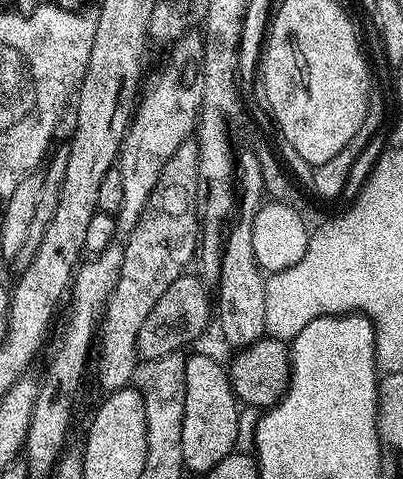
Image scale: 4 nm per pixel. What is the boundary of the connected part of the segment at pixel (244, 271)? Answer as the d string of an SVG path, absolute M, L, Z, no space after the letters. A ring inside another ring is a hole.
M252 150L237 153L236 156L236 188L240 193L242 217L229 225L222 245L222 265L220 278L216 285L216 328L237 350L249 347L250 344L267 335L266 331L266 281L264 272L258 267L252 248L252 219L264 203L264 174L260 174L260 162Z

